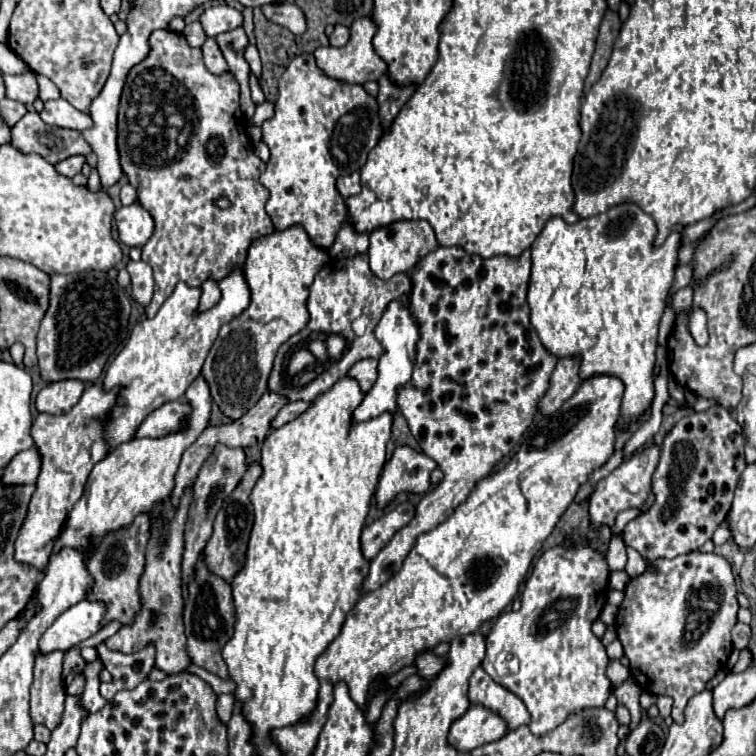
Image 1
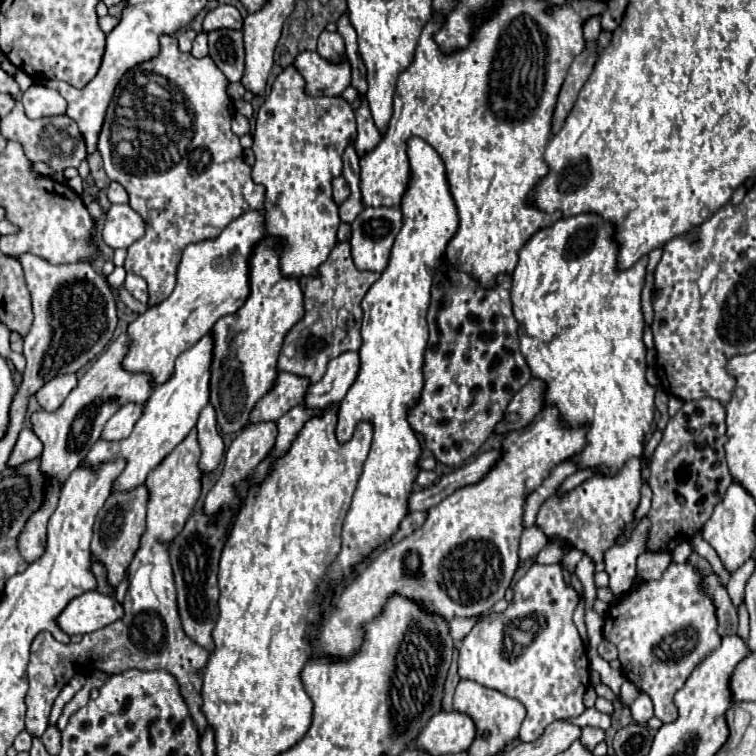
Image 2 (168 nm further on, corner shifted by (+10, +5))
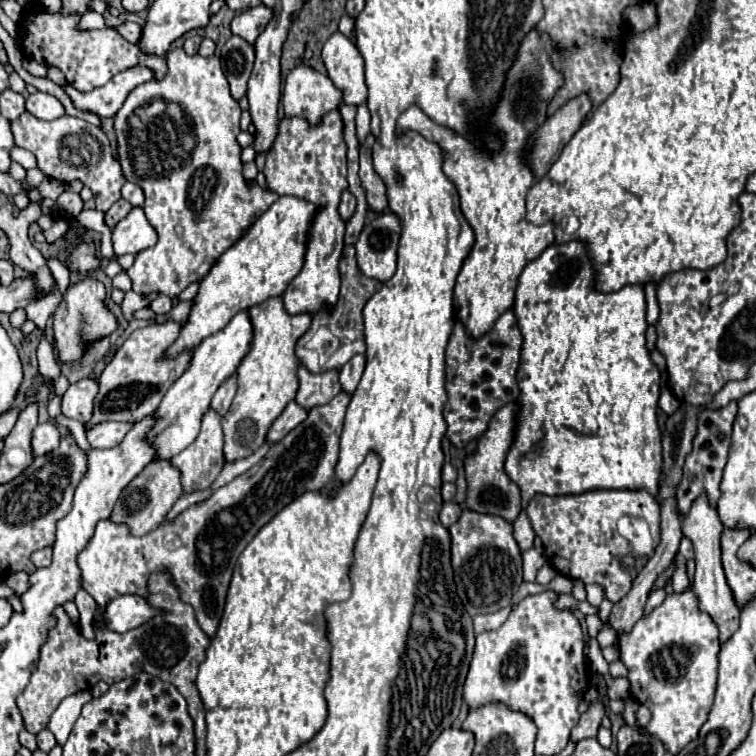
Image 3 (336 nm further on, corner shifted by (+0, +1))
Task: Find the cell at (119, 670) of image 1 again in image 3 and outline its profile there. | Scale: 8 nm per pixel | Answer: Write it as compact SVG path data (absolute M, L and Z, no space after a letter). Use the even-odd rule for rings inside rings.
M79 691L67 699L61 701L61 705L57 707L57 711L51 715L51 721L49 721L49 729L51 733L55 735L57 739L57 745L65 745L79 713L81 713L81 707L91 699L91 693L89 691Z

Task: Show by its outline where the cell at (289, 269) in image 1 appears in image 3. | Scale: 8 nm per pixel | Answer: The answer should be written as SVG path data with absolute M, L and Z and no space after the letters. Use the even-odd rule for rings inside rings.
M271 297L263 301L259 307L251 307L249 315L255 327L253 347L237 369L239 387L229 411L223 417L223 453L227 461L237 461L253 455L265 443L267 429L271 427L271 423L283 413L287 403L295 399L299 387L297 369L301 365L299 357L295 355L295 343L311 325L311 317L305 313L289 315L283 307L281 297Z

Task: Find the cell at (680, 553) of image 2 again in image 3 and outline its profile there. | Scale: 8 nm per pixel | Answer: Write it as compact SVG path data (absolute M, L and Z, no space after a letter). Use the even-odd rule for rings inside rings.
M677 555L677 559L675 559L675 573L673 573L673 591L675 593L683 593L683 591L687 591L687 587L689 587L689 579L687 579L687 575L685 575L685 559L681 557L681 555Z

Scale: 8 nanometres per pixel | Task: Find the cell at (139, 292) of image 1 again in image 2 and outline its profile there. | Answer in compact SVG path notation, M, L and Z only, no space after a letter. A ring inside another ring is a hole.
M127 273L127 279L125 279L125 289L141 303L147 301L147 285L145 285L145 279L143 277L137 277L135 273Z

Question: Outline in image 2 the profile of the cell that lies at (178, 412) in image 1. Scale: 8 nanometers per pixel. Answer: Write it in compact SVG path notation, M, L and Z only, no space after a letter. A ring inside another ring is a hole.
M125 405L121 407L105 425L103 429L103 439L107 441L119 441L129 437L129 433L133 431L133 425L137 423L137 417L141 417L141 405Z

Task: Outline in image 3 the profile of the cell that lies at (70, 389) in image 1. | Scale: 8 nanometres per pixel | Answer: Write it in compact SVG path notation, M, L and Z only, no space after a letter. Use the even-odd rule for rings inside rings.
M81 379L69 385L67 393L63 395L63 415L87 423L91 419L95 393L97 393L97 381L93 379Z

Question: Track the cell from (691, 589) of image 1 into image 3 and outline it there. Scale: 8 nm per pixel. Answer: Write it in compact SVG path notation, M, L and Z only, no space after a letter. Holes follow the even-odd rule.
M687 589L681 595L667 595L649 617L637 621L633 631L621 637L619 651L629 671L629 695L651 709L651 721L641 729L659 739L671 755L677 755L687 743L695 741L711 711L717 681L717 635L715 623L697 609L697 597Z

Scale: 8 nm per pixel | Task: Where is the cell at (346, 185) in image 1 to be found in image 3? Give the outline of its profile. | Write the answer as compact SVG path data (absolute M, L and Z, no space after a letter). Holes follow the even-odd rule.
M345 191L343 193L343 197L341 197L341 203L339 203L339 215L341 215L341 219L347 223L351 217L353 217L353 213L355 213L355 197L349 193L349 191Z

